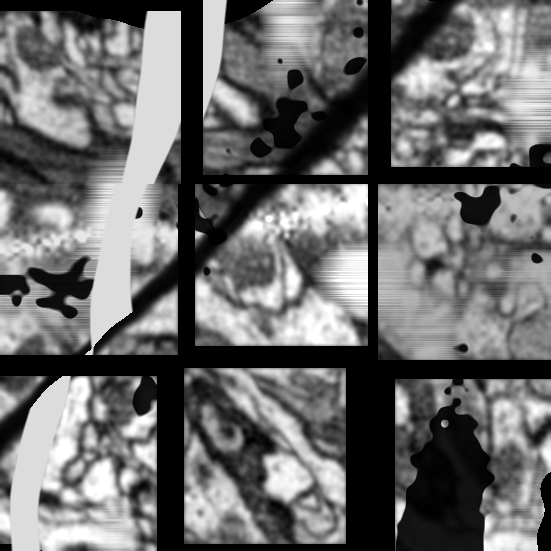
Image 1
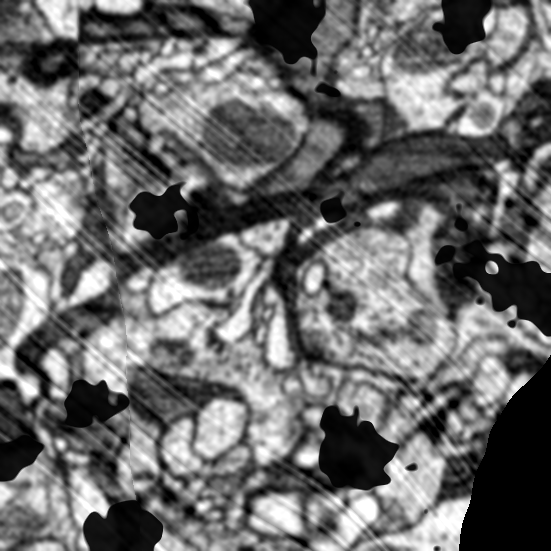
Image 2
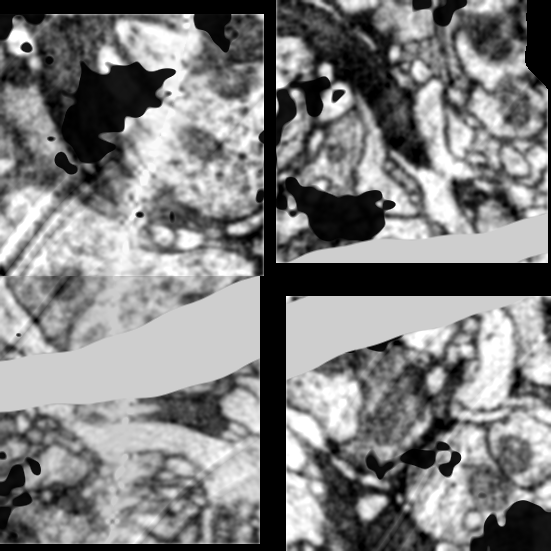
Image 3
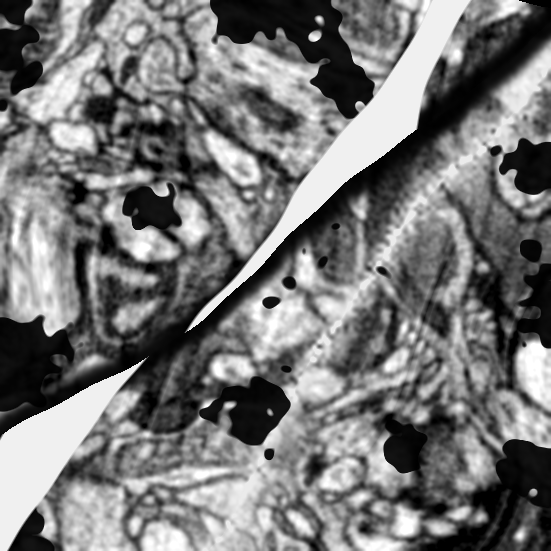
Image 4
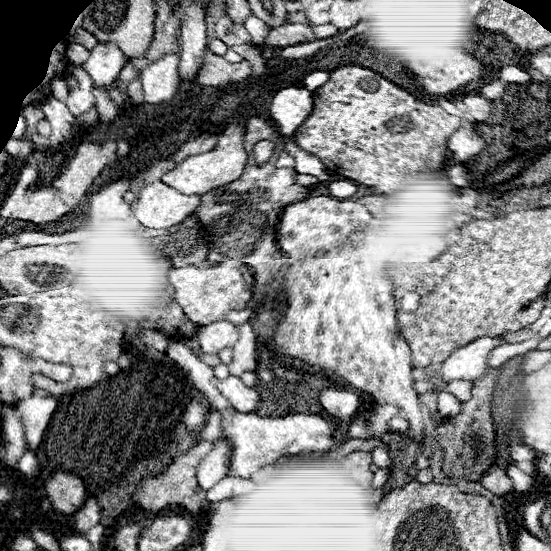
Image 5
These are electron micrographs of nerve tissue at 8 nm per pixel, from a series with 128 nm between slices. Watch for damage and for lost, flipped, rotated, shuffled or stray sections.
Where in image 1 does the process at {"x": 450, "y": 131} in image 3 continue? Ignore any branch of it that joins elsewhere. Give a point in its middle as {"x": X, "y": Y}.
{"x": 98, "y": 482}

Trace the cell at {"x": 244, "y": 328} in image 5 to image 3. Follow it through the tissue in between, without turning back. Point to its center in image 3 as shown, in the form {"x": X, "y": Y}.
{"x": 242, "y": 405}

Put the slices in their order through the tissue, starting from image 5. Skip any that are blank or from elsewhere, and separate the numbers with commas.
5, 3, 2, 4, 1

